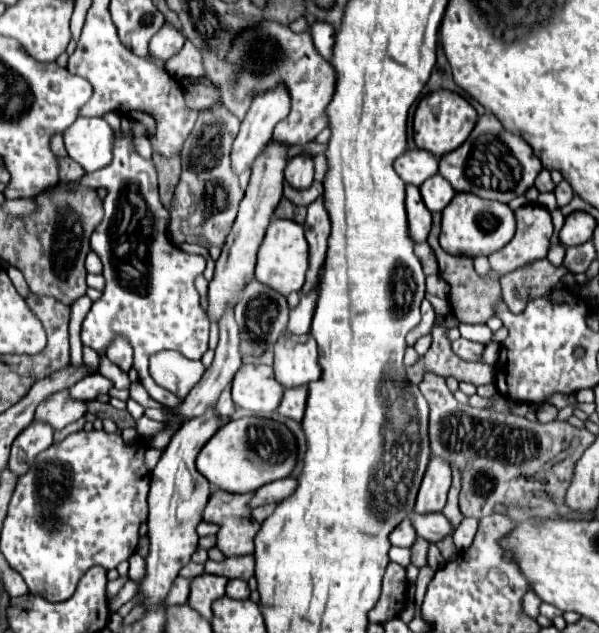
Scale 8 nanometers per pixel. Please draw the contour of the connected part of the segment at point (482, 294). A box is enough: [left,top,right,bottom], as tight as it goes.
[428,214,502,324]

